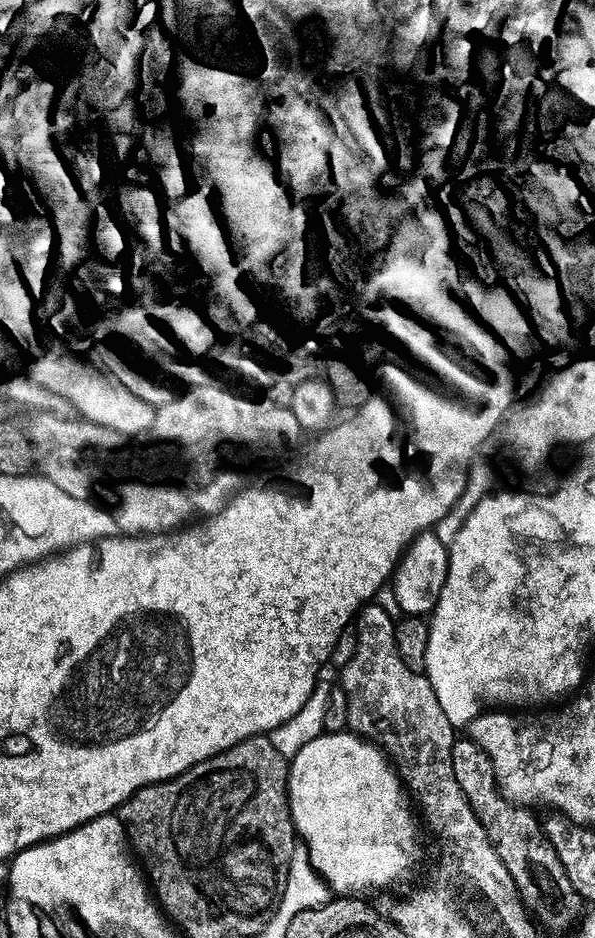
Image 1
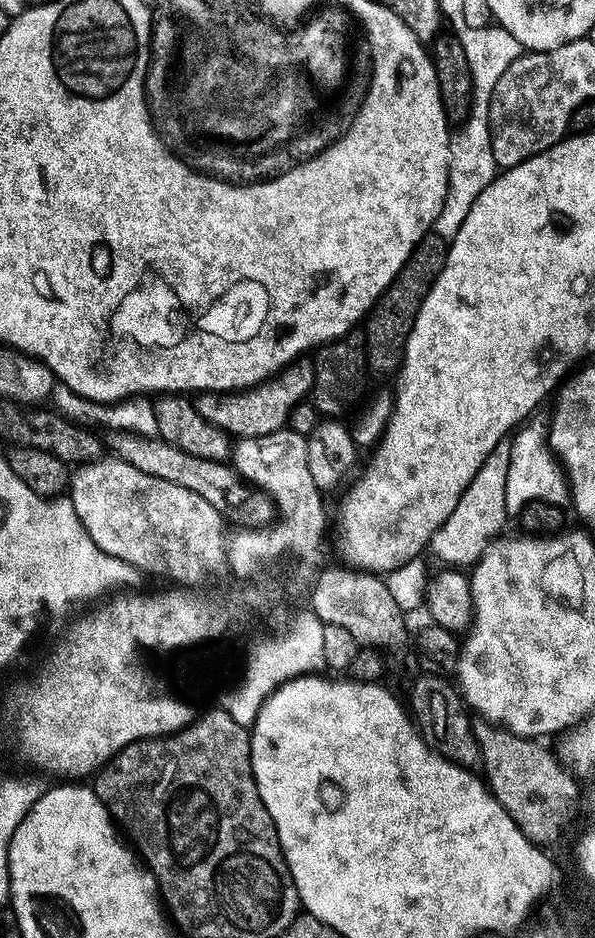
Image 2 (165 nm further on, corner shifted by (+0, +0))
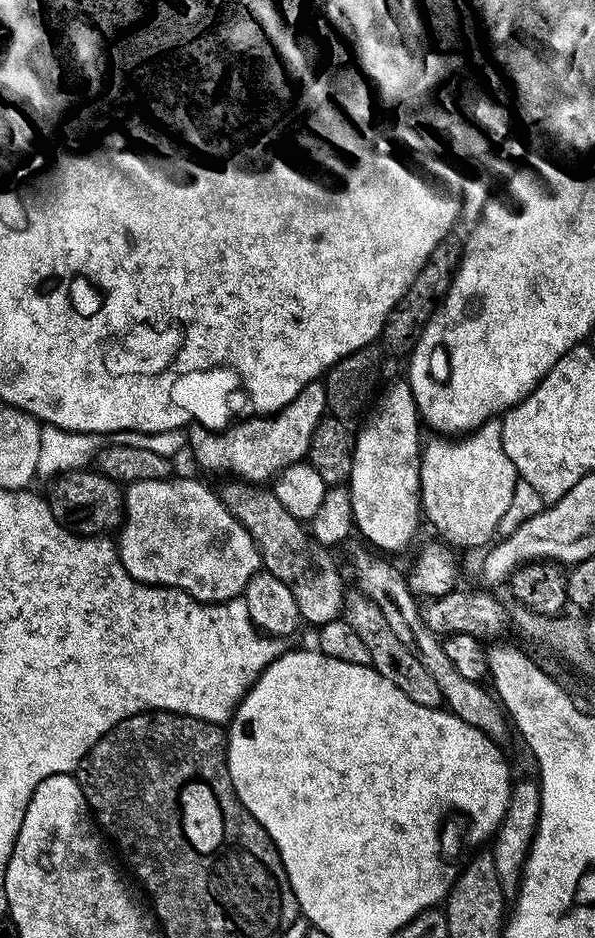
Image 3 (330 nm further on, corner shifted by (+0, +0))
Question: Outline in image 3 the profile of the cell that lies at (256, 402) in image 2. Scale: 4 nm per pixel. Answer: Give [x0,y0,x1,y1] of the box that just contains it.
[187,383,328,486]

